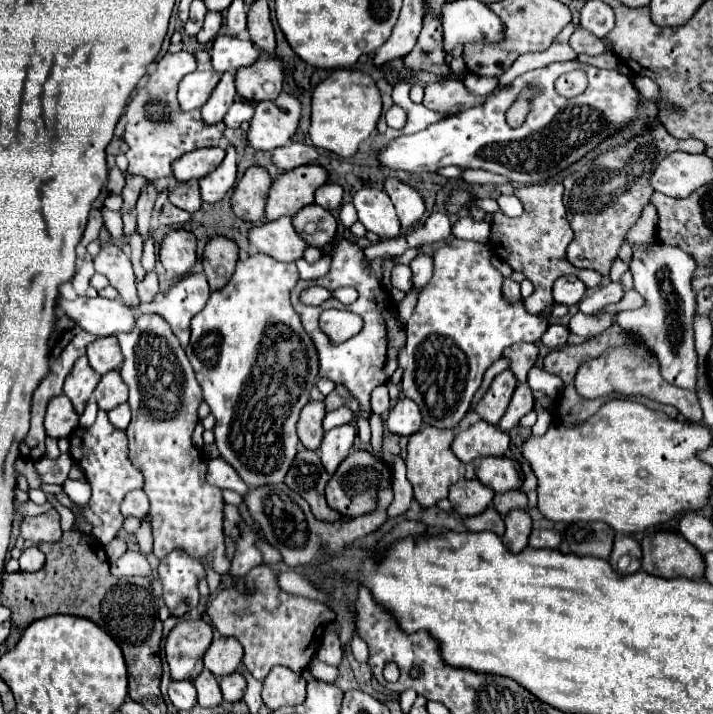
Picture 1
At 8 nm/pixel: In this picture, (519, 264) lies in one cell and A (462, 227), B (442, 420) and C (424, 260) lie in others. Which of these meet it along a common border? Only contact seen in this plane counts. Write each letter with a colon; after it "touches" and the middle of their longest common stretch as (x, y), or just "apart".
A: touches (489, 233)
B: touches (535, 314)
C: apart

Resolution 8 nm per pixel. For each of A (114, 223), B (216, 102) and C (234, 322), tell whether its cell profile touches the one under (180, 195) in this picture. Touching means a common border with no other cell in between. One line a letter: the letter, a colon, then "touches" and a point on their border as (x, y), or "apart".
A: apart
B: apart
C: apart

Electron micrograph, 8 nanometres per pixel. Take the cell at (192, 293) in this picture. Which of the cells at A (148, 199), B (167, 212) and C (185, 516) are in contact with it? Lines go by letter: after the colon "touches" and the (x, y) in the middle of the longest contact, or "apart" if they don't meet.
A: apart
B: apart
C: touches (167, 324)

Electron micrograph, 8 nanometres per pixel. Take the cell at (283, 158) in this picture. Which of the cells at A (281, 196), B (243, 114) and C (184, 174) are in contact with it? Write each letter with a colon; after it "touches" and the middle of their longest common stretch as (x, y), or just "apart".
A: touches (299, 166)
B: apart
C: apart

